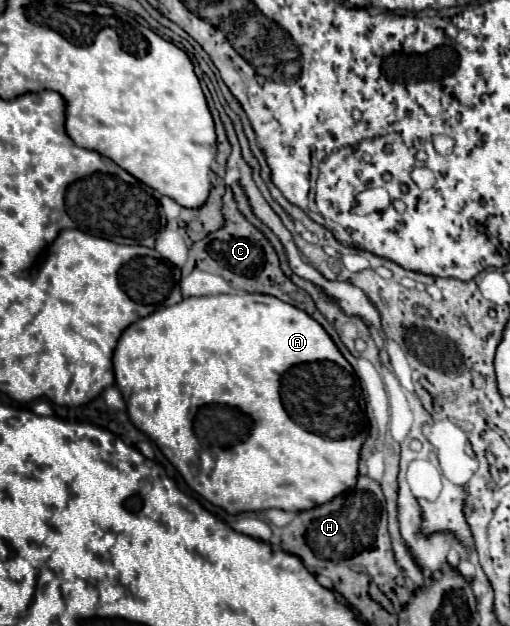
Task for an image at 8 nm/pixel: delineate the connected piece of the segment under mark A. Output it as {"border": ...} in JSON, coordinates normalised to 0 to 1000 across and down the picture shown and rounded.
{"border":[[[431,470],[431,473],[361,476],[357,482],[329,492],[314,492],[302,502],[247,524],[224,559],[224,597],[227,617],[235,620],[247,639],[251,661],[267,677],[267,684],[286,690],[294,703],[306,712],[314,712],[318,725],[357,757],[357,764],[376,783],[384,783],[408,802],[439,812],[447,821],[518,818],[525,812],[549,812],[565,818],[612,815],[612,808],[631,808],[635,802],[647,802],[659,789],[698,773],[706,716],[722,696],[710,620],[698,610],[694,588],[671,569],[671,562],[643,537],[643,530],[596,495],[573,486],[561,486],[537,473],[518,470]]]}

